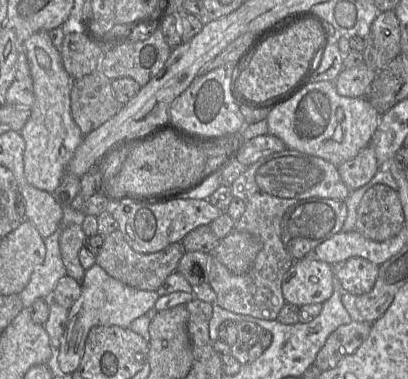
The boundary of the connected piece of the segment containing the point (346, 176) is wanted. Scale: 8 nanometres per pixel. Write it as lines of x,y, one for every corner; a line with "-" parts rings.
372,146
362,149
354,158
338,166
338,172
351,190
357,190
367,184
380,169
380,164

